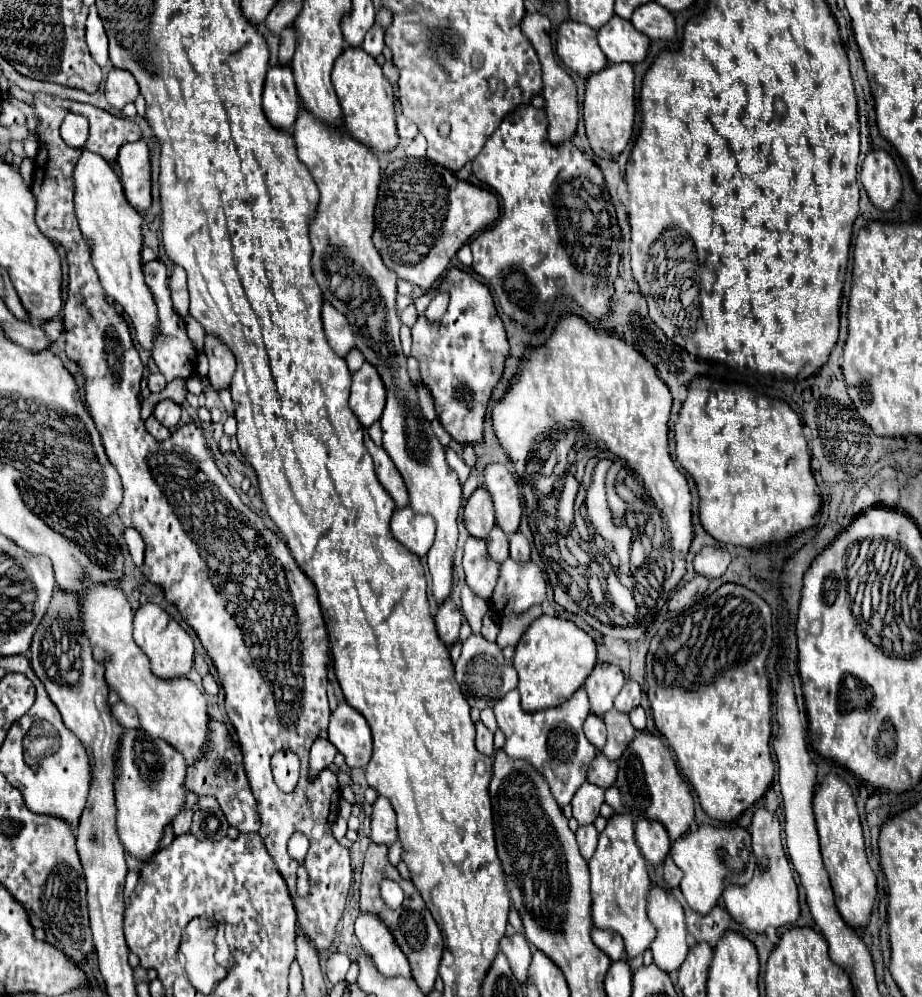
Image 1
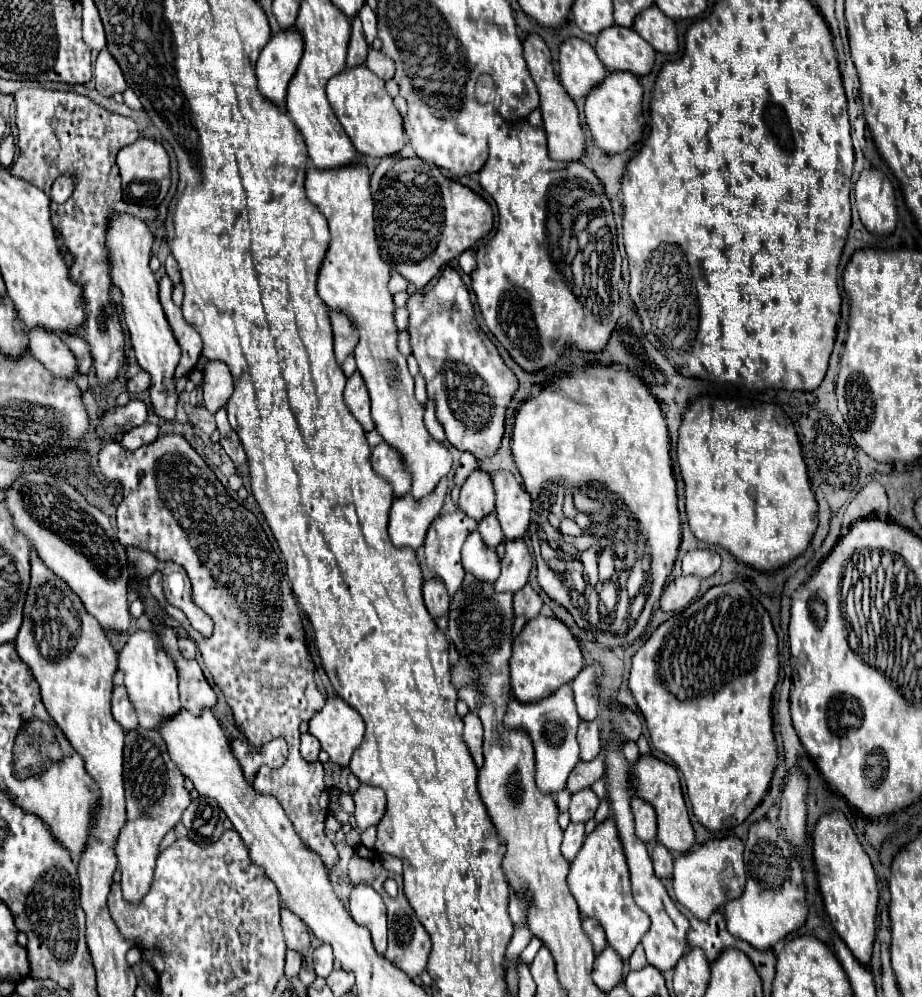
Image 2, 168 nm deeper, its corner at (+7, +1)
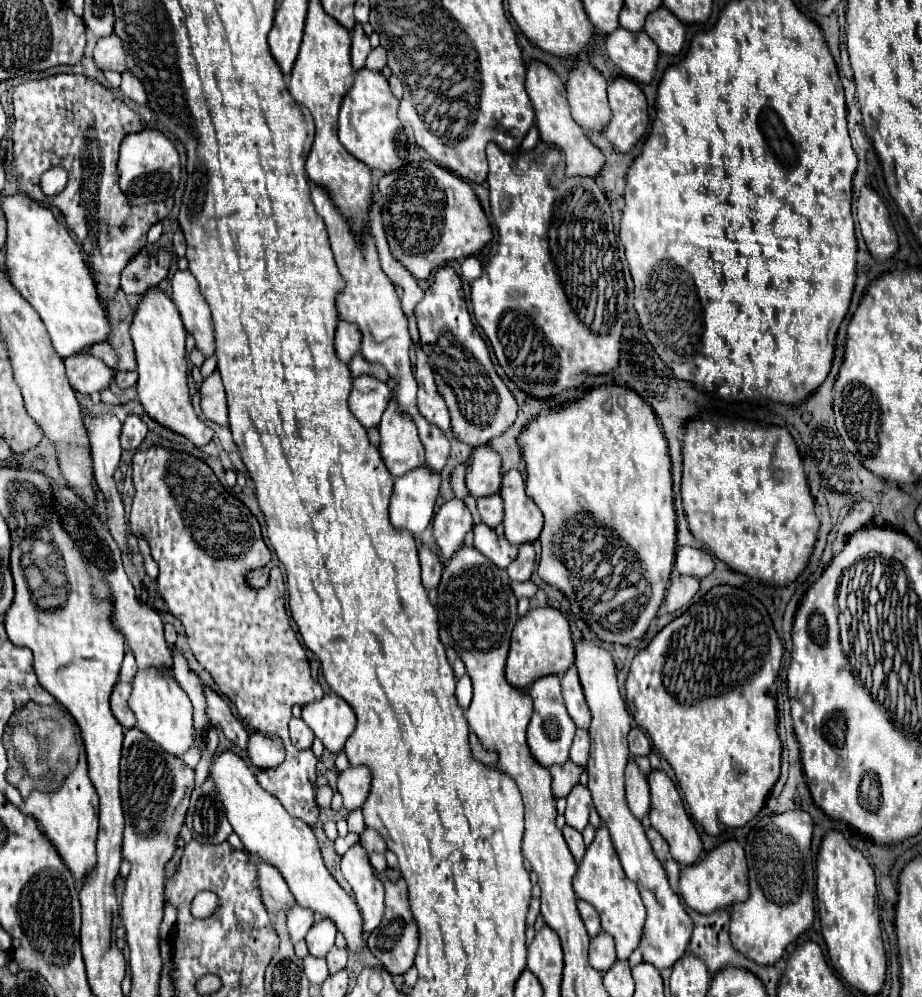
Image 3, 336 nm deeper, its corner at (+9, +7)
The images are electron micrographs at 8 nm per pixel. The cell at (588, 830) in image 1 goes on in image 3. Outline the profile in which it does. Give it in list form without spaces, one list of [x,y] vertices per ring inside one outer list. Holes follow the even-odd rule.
[[[568,824],[562,828],[562,834],[564,834],[564,840],[566,840],[566,844],[568,844],[574,860],[580,862],[582,856],[584,856],[584,850],[586,850],[584,840],[582,840],[582,834],[578,830],[572,830],[572,826],[568,826]]]

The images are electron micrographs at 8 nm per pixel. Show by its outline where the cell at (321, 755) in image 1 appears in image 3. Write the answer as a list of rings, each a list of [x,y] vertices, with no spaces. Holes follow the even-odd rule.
[[[300,718],[290,720],[290,738],[298,750],[310,750],[312,742],[314,742],[312,730]]]

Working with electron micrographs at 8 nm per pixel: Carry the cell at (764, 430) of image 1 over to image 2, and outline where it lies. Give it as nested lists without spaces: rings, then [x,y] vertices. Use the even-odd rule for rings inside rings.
[[[702,396],[698,398],[694,404],[690,404],[690,408],[684,414],[682,426],[680,426],[680,440],[678,440],[678,464],[682,470],[682,478],[686,484],[686,514],[688,514],[688,522],[690,522],[690,530],[694,532],[694,536],[698,540],[704,540],[708,544],[718,544],[724,550],[728,550],[736,560],[760,570],[760,572],[774,572],[790,562],[794,562],[810,544],[812,534],[816,530],[816,498],[814,492],[810,488],[810,480],[808,480],[808,472],[806,472],[806,464],[802,460],[802,448],[800,448],[800,440],[796,434],[796,428],[792,424],[792,420],[784,414],[782,408],[774,406],[774,404],[766,404],[760,406],[756,410],[752,408],[740,408],[736,402],[730,400],[714,400],[710,396]]]

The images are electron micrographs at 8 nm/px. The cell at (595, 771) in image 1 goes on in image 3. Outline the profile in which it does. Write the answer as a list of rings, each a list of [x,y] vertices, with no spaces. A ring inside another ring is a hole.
[[[572,760],[564,762],[562,766],[552,766],[550,774],[552,774],[552,792],[554,792],[554,796],[556,798],[568,796],[568,792],[578,784],[582,772],[584,772],[584,768],[574,764]]]

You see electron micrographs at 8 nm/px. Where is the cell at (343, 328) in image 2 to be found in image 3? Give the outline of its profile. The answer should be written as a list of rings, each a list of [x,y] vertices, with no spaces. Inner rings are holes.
[[[338,320],[338,326],[336,326],[336,338],[334,338],[334,348],[336,348],[336,356],[342,360],[342,362],[350,362],[350,358],[360,350],[360,330],[356,324],[350,324],[350,322],[344,322],[344,320]]]

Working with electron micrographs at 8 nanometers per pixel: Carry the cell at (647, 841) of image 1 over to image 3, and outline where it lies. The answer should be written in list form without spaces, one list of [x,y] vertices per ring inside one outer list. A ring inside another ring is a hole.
[[[634,760],[628,762],[626,768],[626,800],[632,814],[642,820],[650,810],[650,788],[646,776],[638,770]]]

